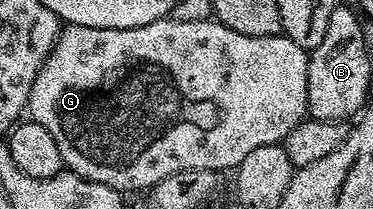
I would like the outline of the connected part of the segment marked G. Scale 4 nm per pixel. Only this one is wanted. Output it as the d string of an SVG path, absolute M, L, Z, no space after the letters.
M206 17L207 19L175 18L158 19L144 27L133 29L93 29L67 25L60 30L59 40L33 81L27 111L30 118L37 125L45 125L53 141L57 141L57 149L61 149L63 166L66 170L72 171L74 175L79 175L83 179L109 185L124 193L143 190L146 192L165 177L189 169L220 173L226 173L228 170L227 172L230 172L238 167L241 161L245 161L245 157L249 157L253 149L261 149L261 145L282 144L289 132L308 118L307 60L309 55L301 49L301 45L293 45L293 41L289 41L282 33L273 37L245 37L245 33L237 33L211 17Z

